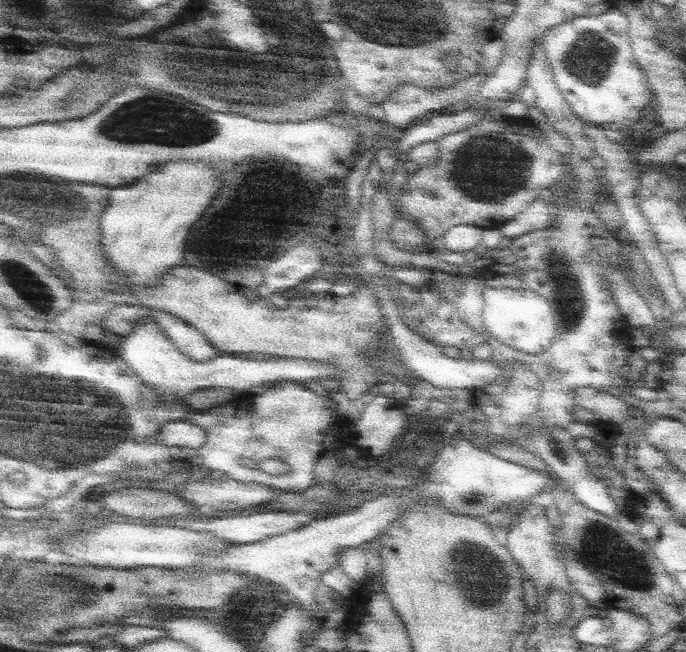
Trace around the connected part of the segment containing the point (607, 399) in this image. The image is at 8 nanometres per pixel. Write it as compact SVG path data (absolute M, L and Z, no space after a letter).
M592 387L576 390L576 403L586 408L600 420L625 425L632 414L633 403L625 401L612 390L596 391Z

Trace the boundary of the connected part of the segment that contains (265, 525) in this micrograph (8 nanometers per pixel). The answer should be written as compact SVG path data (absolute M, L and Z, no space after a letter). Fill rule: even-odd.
M260 512L252 516L223 516L196 520L184 524L190 530L210 532L232 544L252 544L272 536L286 534L310 524L314 518L308 514L288 514L288 512Z

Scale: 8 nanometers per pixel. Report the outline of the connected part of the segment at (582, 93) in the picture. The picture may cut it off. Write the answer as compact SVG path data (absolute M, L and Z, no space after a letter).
M619 9L556 24L545 33L544 51L566 103L588 124L617 122L629 127L651 100L647 76L634 58L628 16Z

